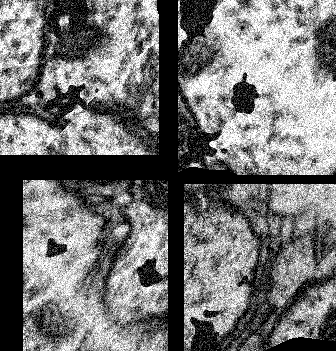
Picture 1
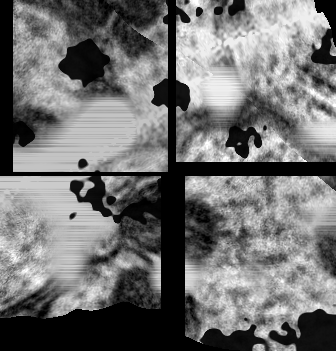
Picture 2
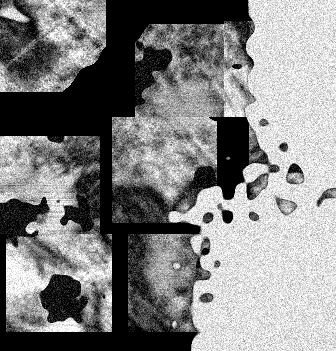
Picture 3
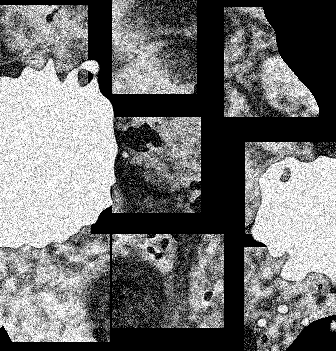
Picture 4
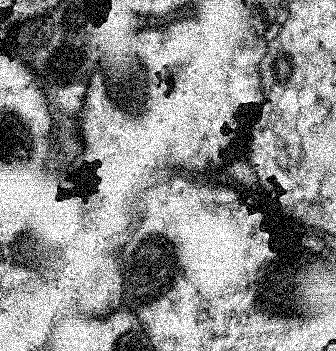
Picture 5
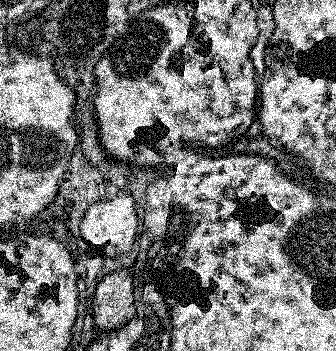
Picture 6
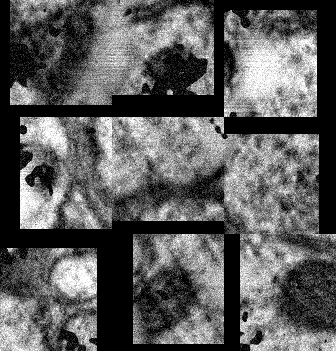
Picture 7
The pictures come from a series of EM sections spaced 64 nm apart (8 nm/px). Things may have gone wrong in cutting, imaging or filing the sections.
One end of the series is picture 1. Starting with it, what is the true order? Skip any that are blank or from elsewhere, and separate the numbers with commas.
1, 2, 3, 6, 4, 7, 5

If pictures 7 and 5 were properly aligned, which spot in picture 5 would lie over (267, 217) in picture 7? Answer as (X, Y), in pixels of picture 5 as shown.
(304, 184)

